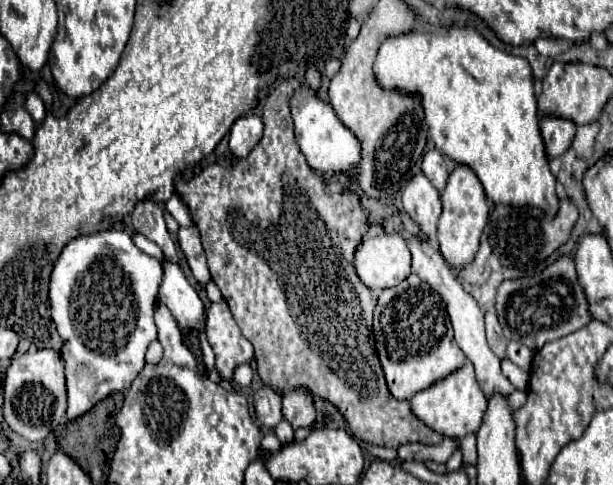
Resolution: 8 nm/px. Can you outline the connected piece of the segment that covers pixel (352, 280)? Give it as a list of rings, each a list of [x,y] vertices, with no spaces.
[[[290,79],[290,81],[278,83],[276,89],[272,89],[263,107],[264,137],[260,139],[260,143],[246,157],[242,157],[240,161],[236,161],[230,167],[222,167],[222,165],[214,163],[202,175],[186,179],[186,181],[178,175],[176,183],[174,183],[176,185],[176,193],[186,203],[186,207],[190,209],[190,217],[192,217],[192,221],[198,227],[200,237],[202,237],[202,245],[204,245],[204,251],[206,251],[206,257],[208,257],[208,267],[210,267],[212,281],[220,287],[220,291],[222,291],[226,303],[230,305],[230,311],[232,311],[240,331],[252,343],[256,369],[258,369],[260,379],[266,385],[276,387],[280,393],[284,393],[284,391],[288,391],[292,387],[306,387],[316,397],[328,399],[342,413],[344,421],[348,423],[348,429],[352,431],[352,435],[358,441],[366,441],[366,443],[372,443],[372,445],[378,445],[378,447],[390,447],[390,449],[396,449],[396,447],[400,447],[404,443],[436,445],[436,443],[442,441],[440,433],[430,429],[426,423],[422,423],[412,413],[408,401],[396,401],[390,395],[388,387],[386,387],[384,373],[382,373],[382,367],[380,367],[380,361],[378,361],[378,355],[376,355],[376,349],[374,349],[374,339],[372,339],[372,311],[376,307],[376,299],[372,299],[372,291],[360,281],[360,277],[356,275],[356,269],[354,269],[354,251],[356,251],[356,245],[360,243],[362,235],[368,229],[368,219],[366,219],[366,215],[364,215],[364,211],[360,207],[360,201],[358,201],[358,197],[354,193],[342,193],[338,183],[324,181],[320,175],[316,175],[308,167],[298,143],[294,141],[294,129],[292,129],[292,119],[290,119],[290,109],[288,109],[288,99],[290,99],[290,95],[292,95],[292,91],[296,87],[298,87],[298,81]]]

